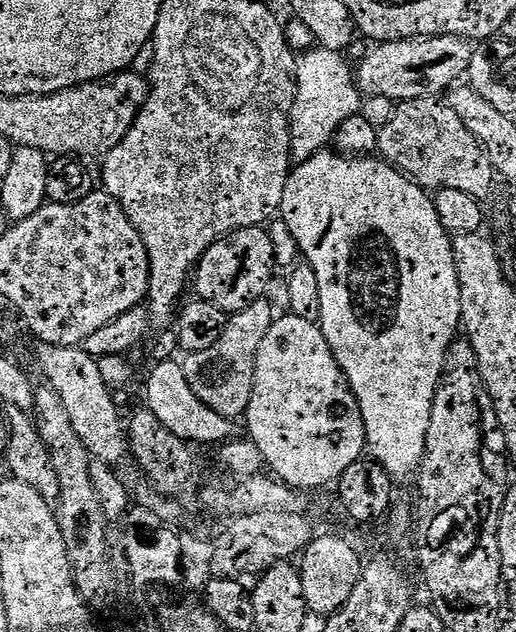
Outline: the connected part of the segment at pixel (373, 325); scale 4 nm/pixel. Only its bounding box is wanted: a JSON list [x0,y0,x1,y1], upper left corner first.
[279,149,462,481]

